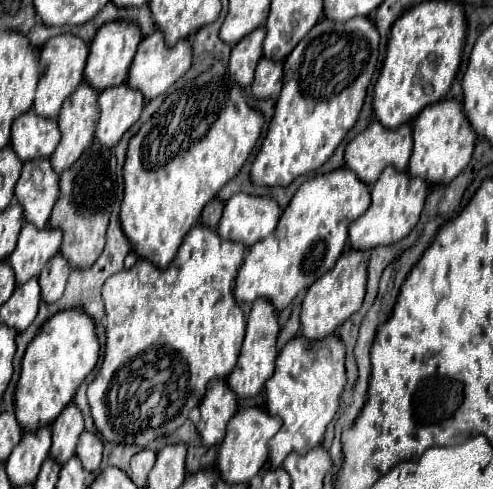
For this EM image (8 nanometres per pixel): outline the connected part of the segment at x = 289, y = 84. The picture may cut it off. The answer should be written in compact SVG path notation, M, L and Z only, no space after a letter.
M352 18L348 22L320 20L298 46L284 60L284 84L276 100L274 116L268 126L268 134L252 162L250 180L256 186L288 186L298 176L318 170L344 140L348 130L358 120L358 114L364 104L366 88L376 68L378 58L378 30L370 18Z

